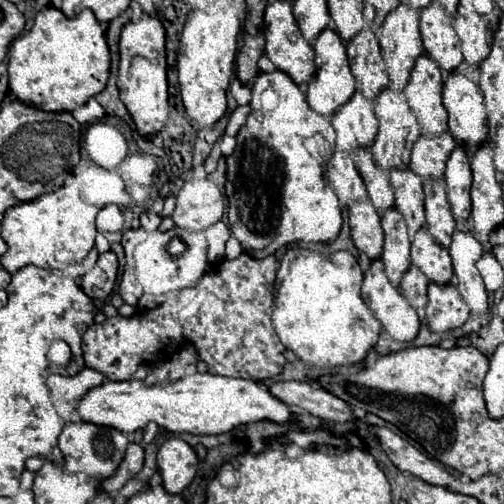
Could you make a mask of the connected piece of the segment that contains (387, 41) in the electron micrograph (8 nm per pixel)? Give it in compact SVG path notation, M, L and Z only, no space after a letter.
M398 4L398 8L394 8L392 12L386 14L384 22L376 28L376 36L380 40L382 52L384 52L384 60L386 60L386 68L390 72L390 82L394 90L402 90L408 82L412 64L418 60L418 56L424 52L422 46L422 34L420 34L420 14L416 8L412 8L410 4Z

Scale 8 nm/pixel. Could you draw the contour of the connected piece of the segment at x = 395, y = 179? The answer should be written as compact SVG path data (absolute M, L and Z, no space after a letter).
M392 168L390 182L396 196L396 206L404 214L408 222L410 234L414 234L418 228L424 226L424 196L422 196L422 178L416 176L410 168Z

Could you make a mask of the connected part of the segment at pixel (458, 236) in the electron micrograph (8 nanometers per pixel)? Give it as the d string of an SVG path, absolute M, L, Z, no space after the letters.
M456 230L452 234L452 244L450 244L448 252L454 262L458 292L468 302L472 314L484 314L488 308L488 290L474 266L476 260L484 252L482 242L478 238L474 238L470 232Z

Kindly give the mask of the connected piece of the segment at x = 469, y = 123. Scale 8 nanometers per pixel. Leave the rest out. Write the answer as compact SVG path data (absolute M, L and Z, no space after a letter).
M452 70L444 80L442 102L450 114L448 126L452 136L466 147L480 146L488 137L488 112L480 86L464 80L458 70Z

